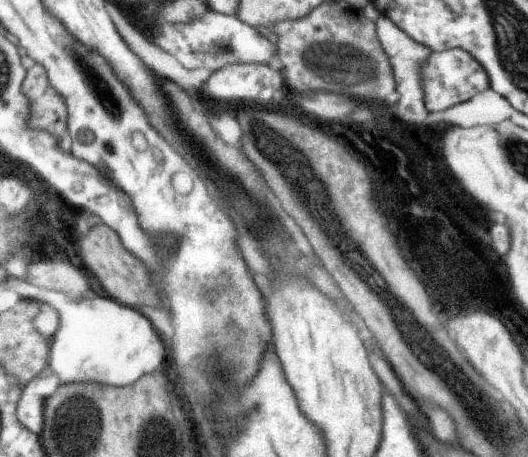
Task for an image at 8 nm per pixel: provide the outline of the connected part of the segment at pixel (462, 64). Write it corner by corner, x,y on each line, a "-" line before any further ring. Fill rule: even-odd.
460,47
447,51
432,51
427,56
421,68
421,79
423,80
424,100
428,112
446,110
446,108
450,108
454,104
470,100
474,94
484,92
488,88
483,65
474,58
471,53
467,53

